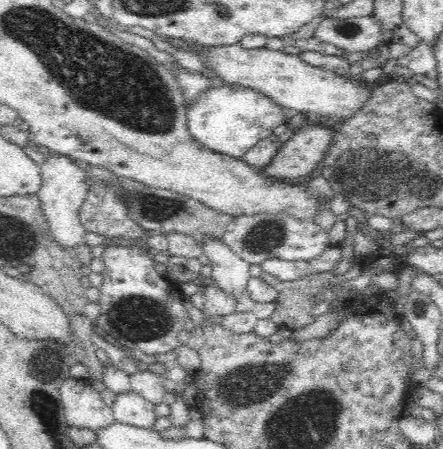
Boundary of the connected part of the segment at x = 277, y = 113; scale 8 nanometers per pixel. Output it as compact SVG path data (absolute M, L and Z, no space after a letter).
M224 85L219 88L213 87L207 91L189 110L187 113L188 129L195 141L203 144L203 147L217 152L221 155L231 156L236 159L243 159L245 154L259 144L261 140L266 140L269 136L274 135L277 126L286 122L285 114L282 107L273 102L263 93L253 90L253 88L245 88L244 86Z

